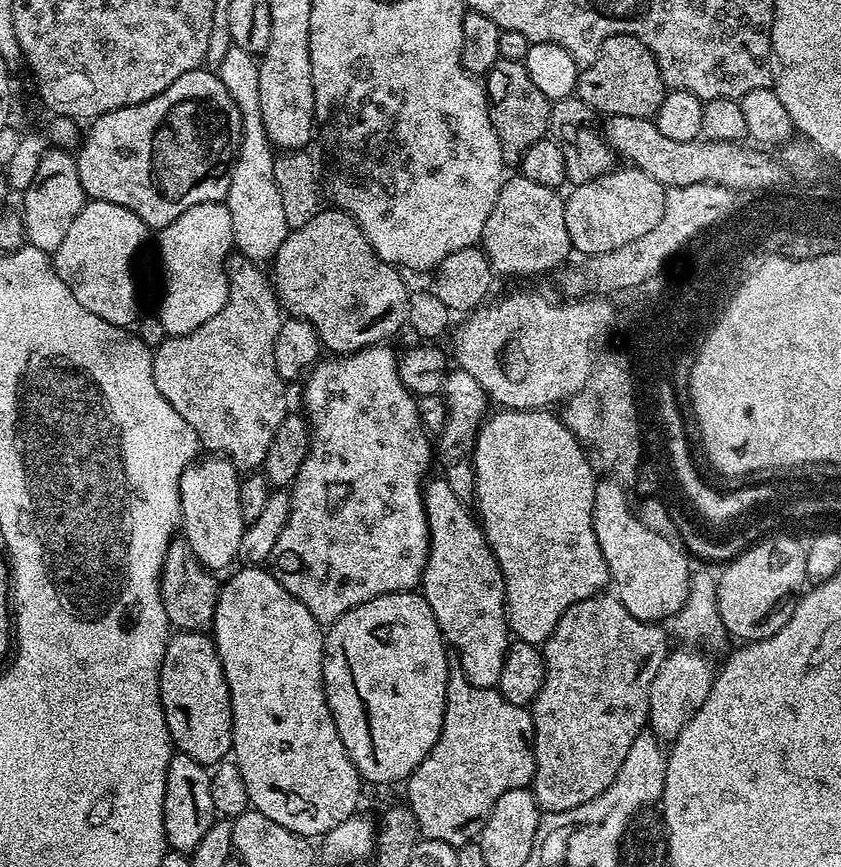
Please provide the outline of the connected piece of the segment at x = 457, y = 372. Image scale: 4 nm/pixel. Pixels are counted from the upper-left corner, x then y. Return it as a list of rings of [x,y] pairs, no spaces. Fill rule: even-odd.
[[[458,366],[453,367],[453,372],[451,369],[445,375],[442,395],[448,413],[446,422],[434,444],[434,456],[438,464],[440,460],[441,466],[444,467],[442,479],[446,482],[446,486],[450,486],[450,490],[454,490],[454,494],[458,494],[458,498],[463,504],[471,505],[476,498],[476,475],[472,465],[474,446],[480,433],[480,427],[484,425],[485,419],[489,415],[490,401],[479,382]]]

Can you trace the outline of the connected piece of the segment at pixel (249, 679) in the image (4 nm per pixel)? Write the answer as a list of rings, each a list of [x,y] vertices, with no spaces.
[[[244,566],[241,572],[236,572],[227,581],[223,581],[220,590],[220,600],[216,604],[216,613],[212,619],[211,635],[216,642],[216,649],[222,662],[222,670],[226,674],[226,682],[230,690],[232,703],[232,750],[238,770],[242,770],[242,778],[246,781],[246,794],[248,803],[253,809],[266,818],[274,818],[278,826],[286,826],[286,830],[296,832],[305,838],[323,837],[325,832],[334,830],[346,818],[350,818],[356,811],[356,803],[360,800],[360,784],[362,777],[356,771],[354,762],[348,756],[346,746],[342,746],[342,738],[334,726],[334,718],[330,714],[328,699],[324,693],[324,637],[322,625],[313,618],[310,610],[289,594],[281,584],[272,576],[271,571],[260,566]]]

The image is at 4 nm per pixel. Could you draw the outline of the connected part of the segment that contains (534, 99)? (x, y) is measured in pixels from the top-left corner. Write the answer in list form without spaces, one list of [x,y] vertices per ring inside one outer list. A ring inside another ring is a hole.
[[[500,60],[488,72],[486,77],[486,91],[488,94],[488,113],[490,114],[490,122],[494,126],[494,134],[498,134],[498,146],[502,146],[502,158],[505,165],[519,165],[521,158],[526,154],[526,150],[530,150],[530,146],[534,146],[534,142],[545,139],[550,132],[550,114],[552,113],[553,101],[546,98],[546,94],[542,94],[542,90],[538,90],[538,86],[534,86],[534,82],[530,78],[530,74],[526,74],[526,66],[518,60]]]

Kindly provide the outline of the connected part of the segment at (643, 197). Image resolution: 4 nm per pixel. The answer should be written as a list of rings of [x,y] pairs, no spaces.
[[[620,166],[624,168],[616,168],[613,172],[604,172],[602,171],[599,174],[596,174],[590,182],[585,184],[577,184],[571,190],[572,193],[567,193],[565,202],[564,202],[564,213],[566,214],[566,234],[570,234],[570,242],[572,243],[573,249],[577,253],[581,252],[584,255],[584,258],[591,258],[594,256],[601,256],[606,254],[610,250],[615,250],[619,247],[619,244],[627,243],[628,240],[633,240],[636,236],[640,236],[640,233],[646,232],[649,228],[652,228],[653,225],[656,225],[657,222],[662,222],[662,214],[664,213],[664,207],[668,204],[668,198],[666,195],[666,189],[664,185],[660,184],[654,178],[650,178],[650,174],[646,174],[642,170],[631,166]]]

